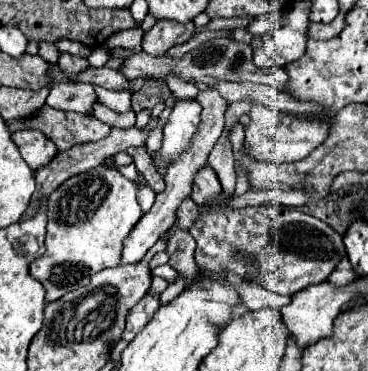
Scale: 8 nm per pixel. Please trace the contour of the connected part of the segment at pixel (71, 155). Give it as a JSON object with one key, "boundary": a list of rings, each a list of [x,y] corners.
{"boundary":[[[158,118],[156,120],[150,120],[148,122],[148,126],[144,126],[144,128],[128,128],[128,130],[122,130],[122,128],[112,128],[112,132],[110,132],[110,136],[108,138],[104,138],[104,140],[98,140],[98,142],[90,142],[90,144],[80,144],[80,146],[74,146],[74,148],[70,148],[70,150],[64,150],[64,152],[58,152],[56,154],[56,158],[50,162],[50,164],[46,164],[44,168],[40,168],[40,170],[36,170],[36,192],[34,192],[34,196],[32,196],[32,202],[30,202],[30,206],[28,206],[28,210],[24,212],[24,218],[30,218],[34,212],[36,212],[36,208],[38,208],[38,202],[40,202],[40,198],[42,196],[48,196],[48,194],[52,194],[64,180],[68,180],[68,178],[72,178],[72,176],[76,176],[78,172],[88,172],[88,170],[92,170],[92,168],[96,168],[96,166],[100,166],[108,156],[114,156],[114,154],[118,154],[118,152],[124,152],[124,150],[128,150],[130,146],[146,146],[146,140],[148,140],[148,134],[150,134],[150,130],[154,130],[158,126]]]}

